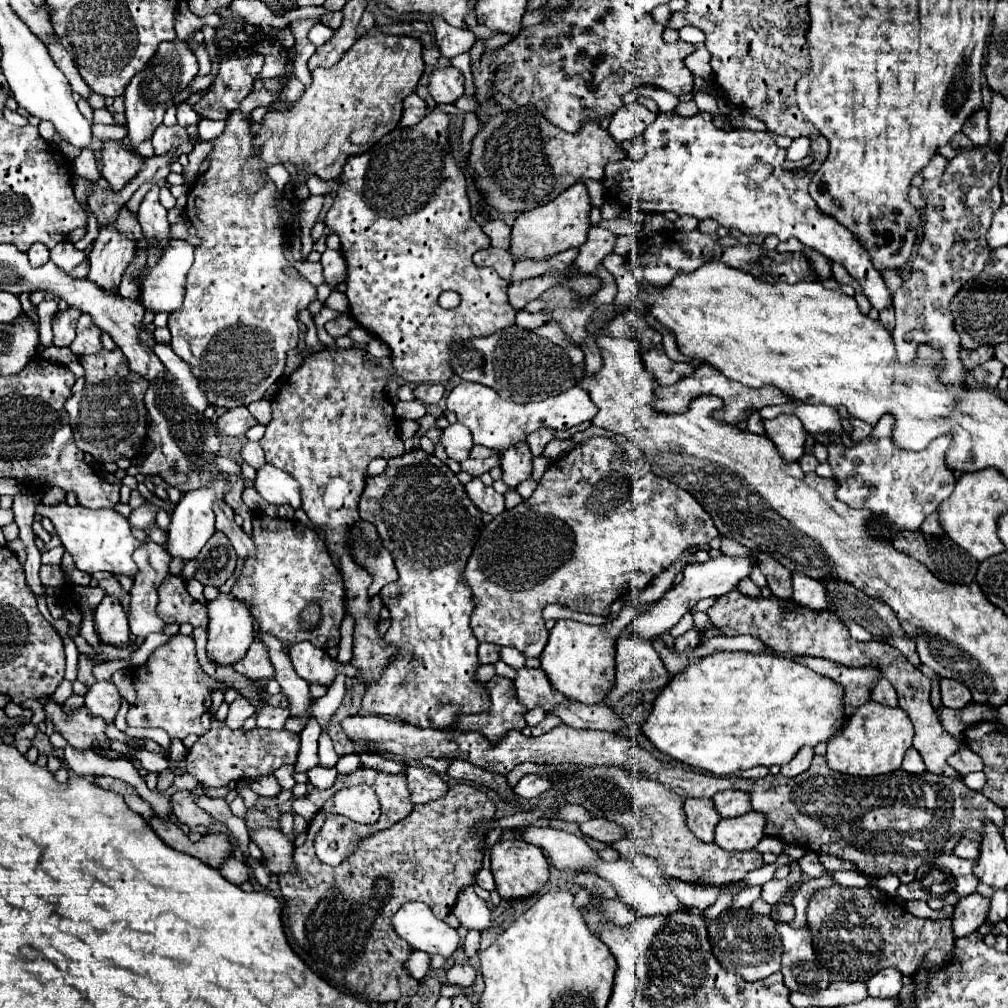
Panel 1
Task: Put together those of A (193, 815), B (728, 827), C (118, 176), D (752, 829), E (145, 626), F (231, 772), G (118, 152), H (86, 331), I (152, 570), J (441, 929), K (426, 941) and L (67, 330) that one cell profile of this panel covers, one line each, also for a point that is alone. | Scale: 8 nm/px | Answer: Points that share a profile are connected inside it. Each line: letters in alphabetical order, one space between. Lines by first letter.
A
B D
C G
E I
F
H
J K
L

